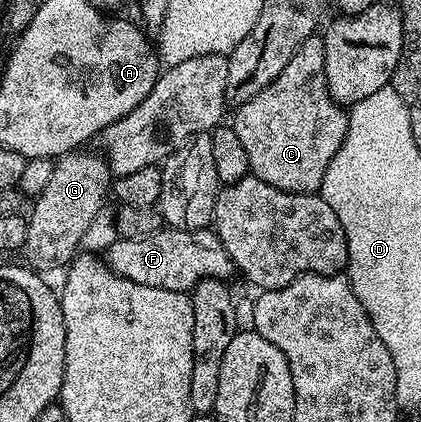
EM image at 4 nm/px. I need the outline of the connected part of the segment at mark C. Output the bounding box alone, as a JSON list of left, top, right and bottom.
[233,33,348,195]

